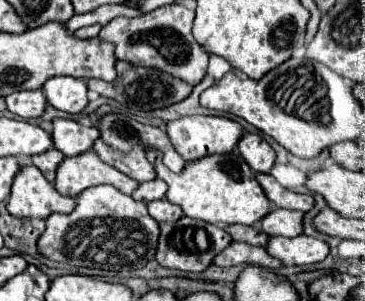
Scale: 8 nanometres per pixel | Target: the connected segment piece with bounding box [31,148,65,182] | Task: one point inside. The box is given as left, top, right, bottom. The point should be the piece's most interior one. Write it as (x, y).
(47, 162)

